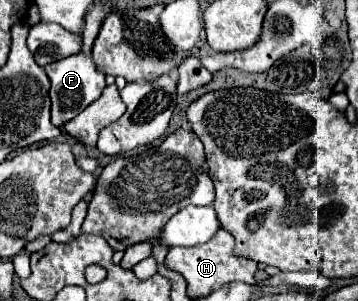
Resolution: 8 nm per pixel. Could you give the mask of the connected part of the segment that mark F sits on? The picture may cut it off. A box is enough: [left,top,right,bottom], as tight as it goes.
[43,53,105,127]

